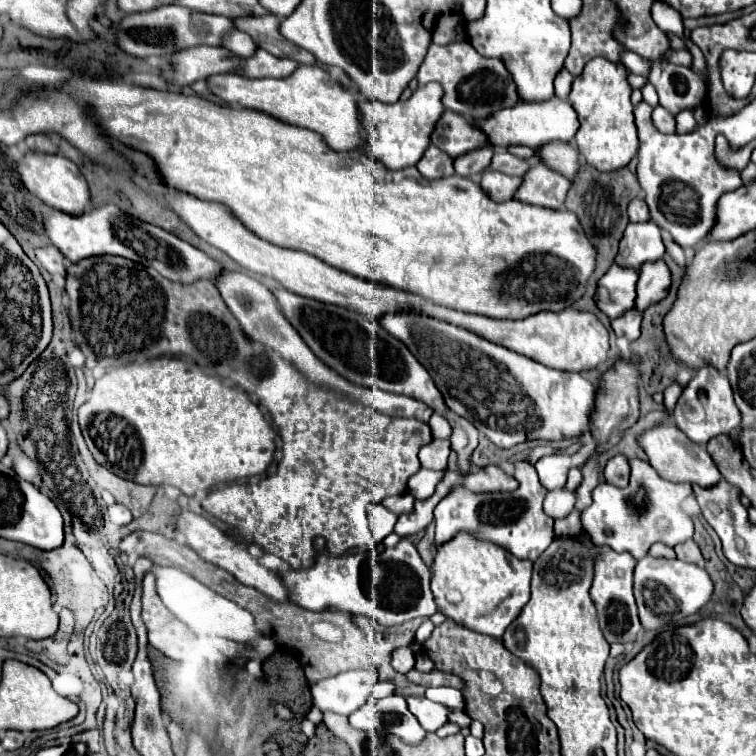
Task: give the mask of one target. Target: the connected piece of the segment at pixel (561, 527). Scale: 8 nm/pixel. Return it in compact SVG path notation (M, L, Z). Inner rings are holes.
M571 511L567 517L555 521L555 535L575 535L581 529L581 511Z

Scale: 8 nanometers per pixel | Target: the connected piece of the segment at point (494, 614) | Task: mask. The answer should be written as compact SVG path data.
M461 531L451 541L433 547L431 591L439 611L467 629L501 639L503 631L529 601L533 563L513 559L503 547Z

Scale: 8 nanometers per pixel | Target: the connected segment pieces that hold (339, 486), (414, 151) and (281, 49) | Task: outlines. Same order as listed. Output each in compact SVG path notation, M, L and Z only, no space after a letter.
M99 255L99 257L87 257L87 259L81 259L79 263L69 263L67 265L67 295L69 295L69 315L71 315L71 325L73 325L73 335L75 335L75 343L77 347L83 351L83 355L87 357L87 367L93 369L97 365L123 365L123 363L129 363L129 361L147 361L147 359L153 359L153 353L155 355L185 355L185 331L187 331L187 337L189 337L189 343L187 343L187 355L199 365L203 367L205 373L219 373L221 379L225 381L231 381L233 385L245 389L247 393L255 395L259 405L263 405L271 417L273 417L273 423L277 425L279 429L279 435L283 439L283 459L279 461L279 467L275 471L275 475L271 475L269 479L263 479L259 483L233 483L233 485L227 485L223 489L217 489L217 491L211 491L203 501L203 509L209 513L209 515L215 515L217 519L225 521L227 525L235 525L239 527L241 531L253 535L253 539L257 541L257 545L261 545L265 551L281 557L283 561L287 561L291 567L311 567L311 563L315 561L317 557L317 549L315 549L315 543L317 539L323 539L325 541L325 549L331 553L331 555L341 555L353 547L365 547L369 543L373 543L373 539L369 537L369 525L367 525L367 505L369 503L381 503L385 497L393 497L393 495L403 495L407 493L407 481L411 475L415 475L421 465L419 465L419 449L421 445L429 443L431 441L431 429L427 423L421 423L417 419L401 419L401 417L389 417L389 415L383 415L379 411L375 411L373 407L369 405L363 405L359 407L359 403L351 403L351 399L343 399L343 395L339 395L337 391L331 391L327 387L315 387L309 379L303 379L303 375L299 375L299 369L295 369L295 365L283 361L283 357L279 357L275 351L271 351L269 347L263 347L263 343L255 343L253 339L247 339L247 335L243 333L243 329L239 327L239 321L231 315L231 311L227 309L227 305L223 303L215 283L211 283L209 279L201 279L199 283L189 283L189 285L183 285L183 283L171 283L169 279L165 279L163 275L159 275L155 269L151 267L145 267L141 263L135 263L131 259L125 259L125 257L117 257L117 255Z
M439 83L421 85L407 101L379 103L363 99L359 103L359 109L363 115L363 125L369 131L369 141L365 145L365 151L375 155L379 161L387 163L387 167L391 169L405 169L417 165L425 149L431 145L431 133L435 129L435 123L445 113L441 99L443 99L443 87Z
M265 15L265 17L247 17L247 19L235 19L233 21L237 29L249 33L253 37L253 41L257 43L257 47L267 49L269 53L277 55L277 57L289 57L297 63L303 65L313 65L315 57L293 45L291 41L287 41L281 33L279 33L279 19L275 15Z

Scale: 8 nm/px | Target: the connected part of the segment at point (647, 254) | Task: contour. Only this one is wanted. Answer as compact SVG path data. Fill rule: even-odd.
M629 223L619 245L615 263L639 269L645 261L657 261L665 255L661 231L655 223Z

